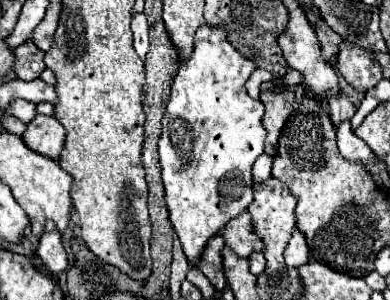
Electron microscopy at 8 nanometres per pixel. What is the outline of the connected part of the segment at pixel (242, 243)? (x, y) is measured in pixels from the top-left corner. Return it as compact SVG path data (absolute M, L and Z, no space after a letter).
M243 212L241 216L233 218L227 224L227 228L223 228L225 244L231 246L231 250L241 258L249 258L249 254L253 254L255 250L263 250L265 246L263 240L249 230L249 226L251 226L251 216Z

